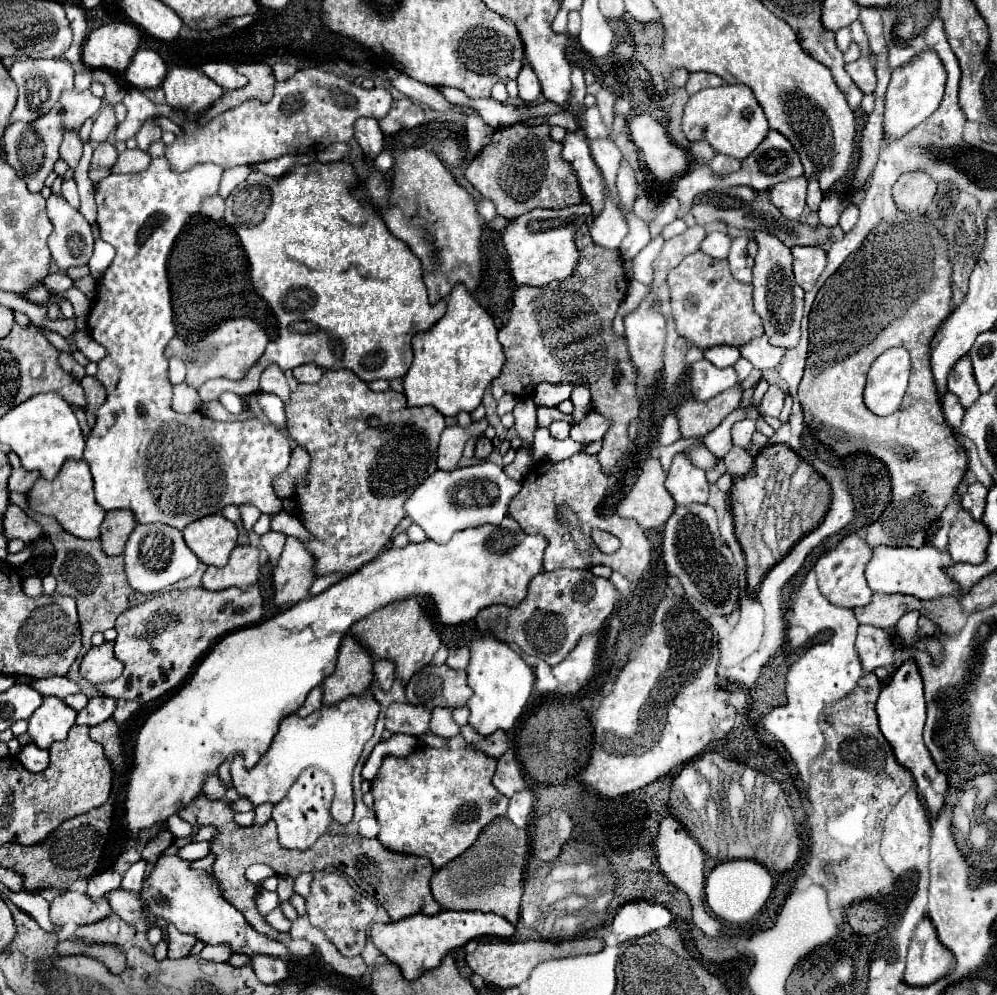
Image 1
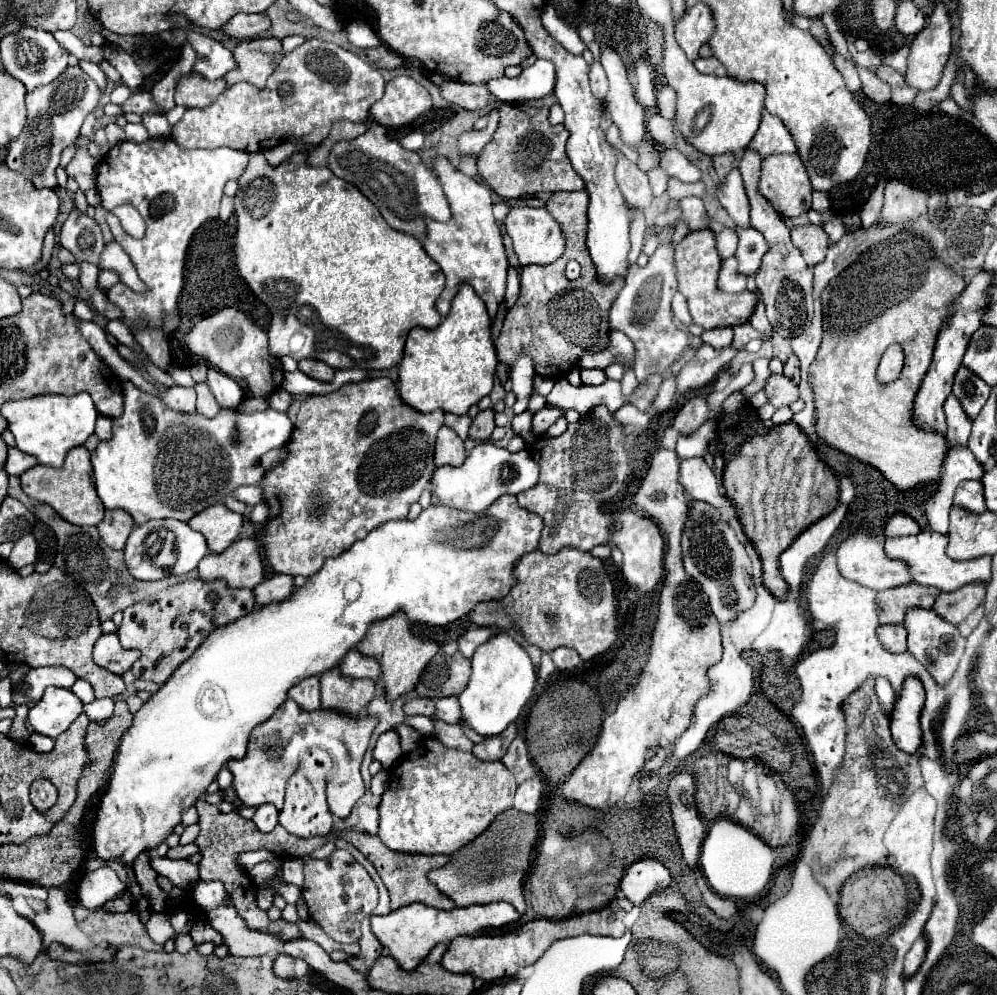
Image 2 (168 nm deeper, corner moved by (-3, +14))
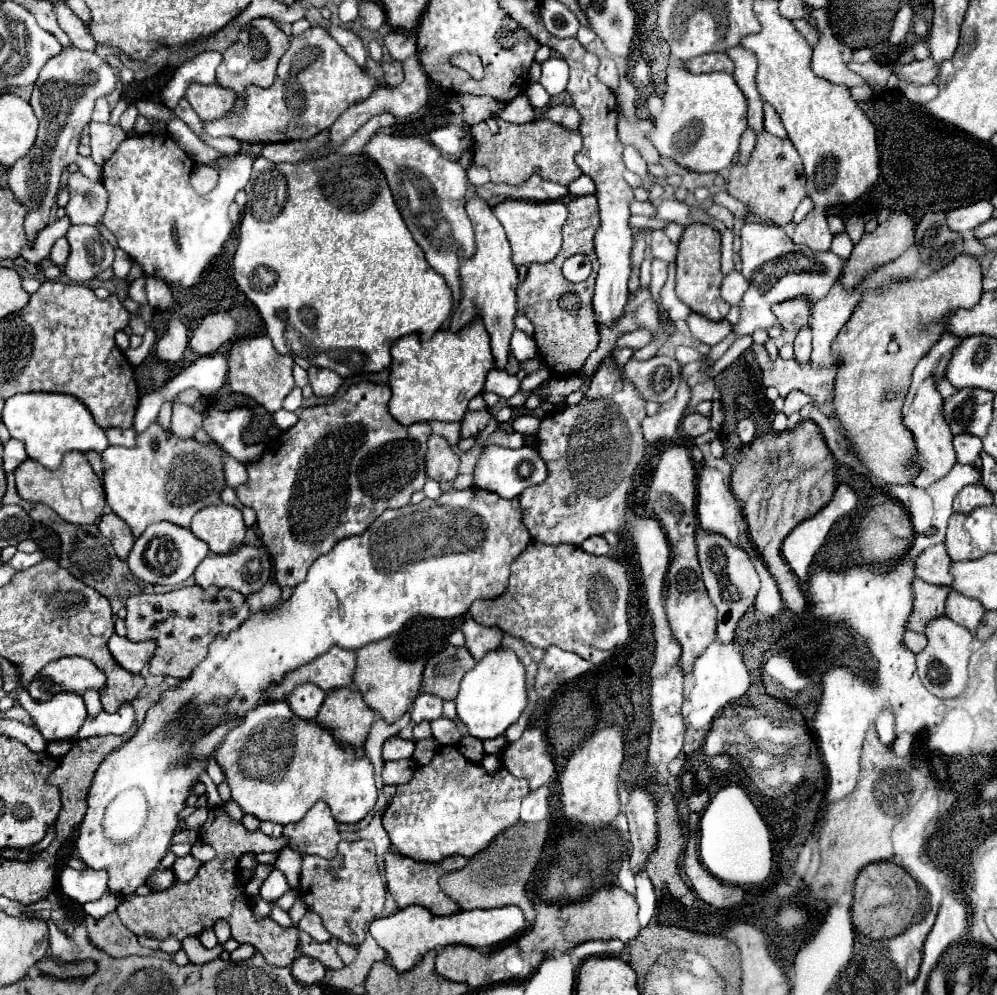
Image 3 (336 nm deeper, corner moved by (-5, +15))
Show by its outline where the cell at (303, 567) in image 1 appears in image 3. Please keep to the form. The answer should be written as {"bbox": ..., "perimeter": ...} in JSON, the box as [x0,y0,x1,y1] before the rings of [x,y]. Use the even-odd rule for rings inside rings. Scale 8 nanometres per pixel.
{"bbox":[246,581,282,613],"perimeter":[[[268,581],[262,591],[248,595],[246,603],[248,603],[248,607],[250,607],[252,613],[272,611],[280,603],[280,595],[282,595],[282,589],[274,581]]]}

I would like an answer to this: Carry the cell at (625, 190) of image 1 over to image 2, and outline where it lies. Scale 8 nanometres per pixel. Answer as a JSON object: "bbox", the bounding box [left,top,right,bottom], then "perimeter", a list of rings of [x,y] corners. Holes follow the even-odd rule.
{"bbox":[602,48,646,150],"perimeter":[[[602,48],[602,66],[610,82],[604,106],[610,110],[614,124],[620,128],[620,140],[636,150],[646,136],[644,108],[638,104],[634,88],[628,82],[626,66],[622,64],[620,56],[614,50]]]}

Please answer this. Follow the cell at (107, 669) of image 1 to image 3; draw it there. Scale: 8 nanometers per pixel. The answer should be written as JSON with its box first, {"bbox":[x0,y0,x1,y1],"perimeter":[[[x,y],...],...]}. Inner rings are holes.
{"bbox":[108,635,154,673],"perimeter":[[[118,635],[110,637],[108,649],[110,649],[112,657],[124,669],[128,669],[132,673],[140,673],[148,665],[148,661],[152,659],[152,653],[154,653],[152,641],[134,643],[134,641],[128,641],[126,637],[118,637]]]}

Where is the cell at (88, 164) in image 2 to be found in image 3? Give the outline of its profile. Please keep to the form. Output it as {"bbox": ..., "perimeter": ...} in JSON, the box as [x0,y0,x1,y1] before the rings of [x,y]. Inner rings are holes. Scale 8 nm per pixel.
{"bbox":[66,173,108,227],"perimeter":[[[72,173],[68,177],[70,201],[66,205],[66,215],[72,225],[92,225],[100,227],[104,213],[108,209],[108,191],[102,181],[92,181],[82,173]]]}

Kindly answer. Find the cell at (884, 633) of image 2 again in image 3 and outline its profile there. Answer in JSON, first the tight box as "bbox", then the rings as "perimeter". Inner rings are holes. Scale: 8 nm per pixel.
{"bbox":[904,631,928,653],"perimeter":[[[906,631],[906,635],[904,635],[904,641],[906,641],[908,649],[912,649],[914,653],[920,653],[920,651],[926,647],[926,643],[928,643],[928,639],[926,639],[924,635],[920,635],[920,633],[914,633],[914,631]]]}

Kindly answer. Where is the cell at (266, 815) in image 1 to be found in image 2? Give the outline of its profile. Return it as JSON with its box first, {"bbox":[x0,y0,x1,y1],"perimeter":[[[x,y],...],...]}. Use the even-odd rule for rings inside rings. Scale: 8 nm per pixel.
{"bbox":[252,804,278,832],"perimeter":[[[262,804],[256,808],[256,814],[252,820],[262,832],[270,832],[278,824],[278,810],[274,804]]]}

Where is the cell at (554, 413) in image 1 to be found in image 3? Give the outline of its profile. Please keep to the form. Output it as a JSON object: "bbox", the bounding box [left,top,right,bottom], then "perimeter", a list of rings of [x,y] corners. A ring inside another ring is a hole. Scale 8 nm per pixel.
{"bbox":[624,355,680,403],"perimeter":[[[654,355],[650,359],[630,359],[624,365],[624,377],[636,383],[646,401],[666,403],[676,395],[680,385],[680,365],[666,355]]]}

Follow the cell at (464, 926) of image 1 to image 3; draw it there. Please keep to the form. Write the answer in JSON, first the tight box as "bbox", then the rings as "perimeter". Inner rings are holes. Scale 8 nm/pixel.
{"bbox":[370,907,524,973],"perimeter":[[[406,907],[398,909],[390,917],[374,919],[370,925],[370,935],[378,945],[388,953],[390,963],[396,971],[404,973],[418,965],[424,953],[432,949],[442,949],[448,945],[468,945],[474,949],[502,945],[524,929],[524,915],[518,907],[498,907],[498,909],[472,909],[460,911],[450,917],[432,917],[424,907]]]}

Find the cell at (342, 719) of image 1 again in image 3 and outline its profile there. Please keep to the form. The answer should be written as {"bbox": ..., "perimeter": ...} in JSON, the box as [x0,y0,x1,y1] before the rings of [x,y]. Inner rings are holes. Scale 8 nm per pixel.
{"bbox":[214,701,376,825],"perimeter":[[[286,701],[266,703],[246,713],[244,723],[234,727],[214,753],[216,763],[226,775],[226,783],[232,791],[232,799],[242,807],[244,813],[254,815],[260,821],[272,821],[278,825],[288,825],[300,821],[306,811],[316,803],[324,801],[336,823],[358,823],[376,805],[376,785],[372,763],[360,751],[348,751],[340,747],[328,729],[322,729],[314,721],[298,719]]]}

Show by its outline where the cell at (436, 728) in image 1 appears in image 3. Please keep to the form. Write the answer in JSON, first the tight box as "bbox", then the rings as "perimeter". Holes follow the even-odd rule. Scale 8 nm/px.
{"bbox":[484,735,506,755],"perimeter":[[[504,735],[494,737],[494,739],[486,739],[486,741],[484,741],[484,751],[486,751],[486,753],[498,755],[498,753],[502,753],[504,747],[506,747],[506,737],[504,737]]]}

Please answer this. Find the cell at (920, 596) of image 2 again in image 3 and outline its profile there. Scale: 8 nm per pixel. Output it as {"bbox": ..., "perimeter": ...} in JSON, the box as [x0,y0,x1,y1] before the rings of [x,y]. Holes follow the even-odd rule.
{"bbox":[908,579,952,633],"perimeter":[[[916,579],[914,581],[914,611],[908,621],[908,629],[916,633],[924,633],[924,627],[928,621],[942,617],[944,615],[944,605],[946,597],[950,595],[952,589],[940,587],[940,585],[930,585],[926,581]]]}

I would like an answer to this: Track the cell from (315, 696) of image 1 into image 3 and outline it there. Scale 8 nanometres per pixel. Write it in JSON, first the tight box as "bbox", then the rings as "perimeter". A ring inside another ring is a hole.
{"bbox":[288,683,324,721],"perimeter":[[[304,683],[304,685],[298,685],[294,691],[292,691],[292,697],[288,699],[288,705],[290,709],[300,717],[300,719],[306,719],[306,721],[314,721],[316,719],[316,713],[320,711],[322,707],[322,701],[324,701],[324,691],[320,691],[320,687],[312,685],[312,683]]]}

